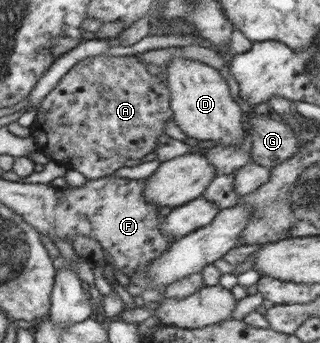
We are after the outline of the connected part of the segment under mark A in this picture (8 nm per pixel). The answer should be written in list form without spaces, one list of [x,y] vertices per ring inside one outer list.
[[[100,55],[78,60],[35,109],[36,117],[29,127],[34,150],[48,159],[82,174],[86,180],[107,177],[122,166],[137,166],[145,154],[154,150],[163,126],[172,120],[168,91],[158,78],[147,72],[147,65],[135,55]]]

